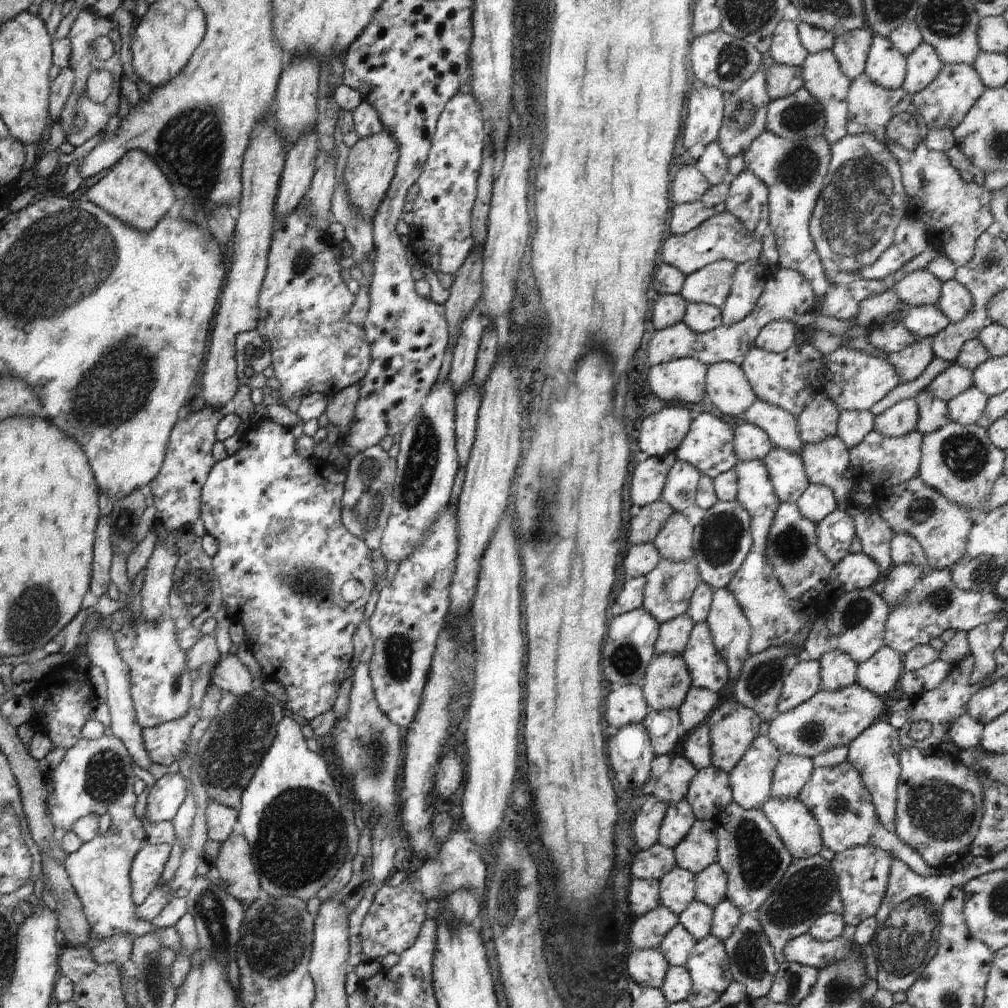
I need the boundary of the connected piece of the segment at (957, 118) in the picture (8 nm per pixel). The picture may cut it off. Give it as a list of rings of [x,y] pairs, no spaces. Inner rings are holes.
[[[945,64],[940,74],[922,92],[911,94],[911,100],[929,130],[954,130],[964,120],[985,89],[978,72],[969,64]]]

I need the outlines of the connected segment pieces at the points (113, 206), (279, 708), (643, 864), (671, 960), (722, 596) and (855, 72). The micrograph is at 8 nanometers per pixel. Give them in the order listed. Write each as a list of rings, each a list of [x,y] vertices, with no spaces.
[[[140,149],[125,152],[124,156],[109,168],[108,174],[86,192],[86,196],[88,201],[140,232],[150,232],[170,213],[170,208],[174,208],[174,192],[166,174],[144,150]]]
[[[228,692],[226,696],[222,695],[218,716],[211,720],[196,744],[196,764],[200,769],[202,786],[211,800],[228,808],[240,808],[242,791],[260,766],[262,756],[270,748],[277,733],[277,724],[285,713],[283,704],[270,694],[236,696]]]
[[[660,843],[648,850],[634,853],[632,878],[640,880],[660,880],[677,867],[673,849]]]
[[[678,923],[664,936],[659,949],[669,966],[684,967],[694,946],[696,946],[694,938],[688,934],[682,924]]]
[[[726,587],[713,590],[711,607],[705,621],[706,624],[708,624],[708,628],[710,628],[710,634],[712,634],[713,640],[712,644],[714,644],[716,652],[722,656],[722,660],[724,660],[724,662],[726,662],[726,666],[728,666],[728,682],[726,682],[726,686],[724,686],[724,688],[732,688],[729,684],[731,680],[734,680],[732,683],[734,688],[734,682],[736,681],[736,678],[740,676],[742,666],[744,666],[744,664],[746,664],[746,660],[750,658],[750,652],[748,650],[750,635],[752,634],[750,623],[744,614],[743,607],[736,602],[736,598],[732,596],[732,592],[730,592],[730,590],[726,590]]]
[[[868,27],[845,32],[835,37],[831,49],[840,70],[850,80],[858,78],[865,72],[867,56],[875,34]]]

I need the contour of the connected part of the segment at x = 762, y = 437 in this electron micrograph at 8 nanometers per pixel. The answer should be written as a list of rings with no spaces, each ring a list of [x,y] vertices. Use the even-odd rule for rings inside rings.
[[[739,420],[734,433],[737,460],[762,460],[773,449],[766,432],[757,426]]]

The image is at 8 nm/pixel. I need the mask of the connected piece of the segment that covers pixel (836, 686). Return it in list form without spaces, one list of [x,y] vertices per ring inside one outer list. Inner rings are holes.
[[[831,650],[820,658],[819,663],[822,691],[836,692],[856,682],[856,671],[859,664],[856,664],[848,654],[840,650]]]

